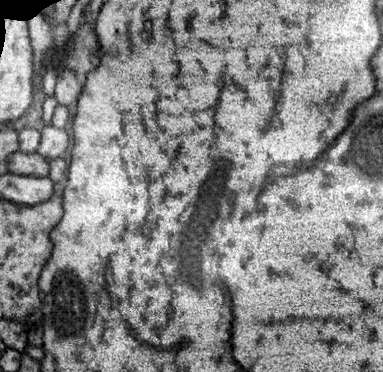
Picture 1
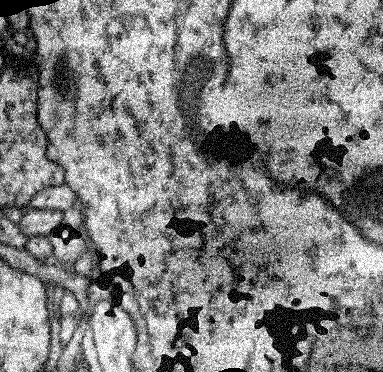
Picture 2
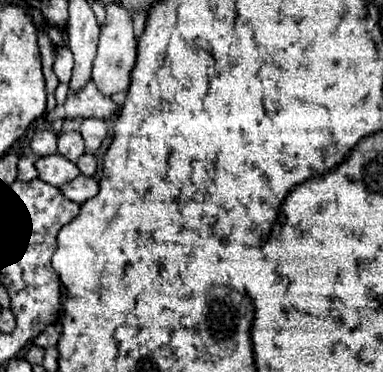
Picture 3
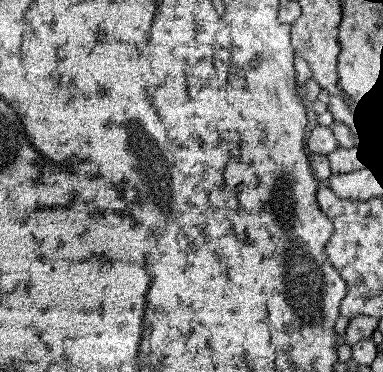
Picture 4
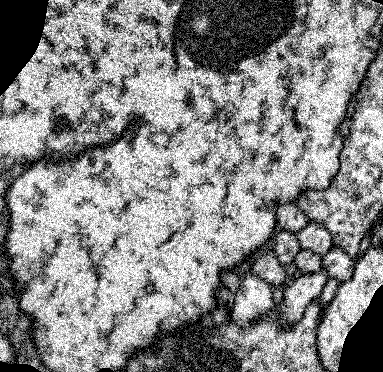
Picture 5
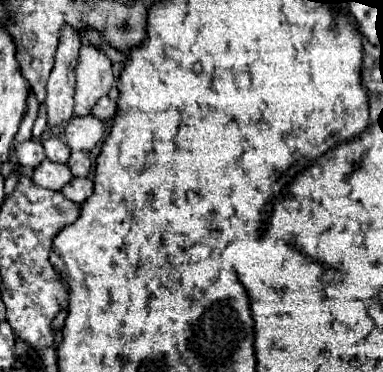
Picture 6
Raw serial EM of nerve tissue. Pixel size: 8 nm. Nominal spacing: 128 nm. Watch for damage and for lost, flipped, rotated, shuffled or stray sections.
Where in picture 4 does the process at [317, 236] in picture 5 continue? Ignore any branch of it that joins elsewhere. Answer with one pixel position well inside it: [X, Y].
[344, 161]

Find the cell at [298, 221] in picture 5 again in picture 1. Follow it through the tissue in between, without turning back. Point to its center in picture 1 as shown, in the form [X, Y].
[30, 191]

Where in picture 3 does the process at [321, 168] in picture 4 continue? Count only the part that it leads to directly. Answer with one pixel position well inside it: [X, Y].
[87, 163]

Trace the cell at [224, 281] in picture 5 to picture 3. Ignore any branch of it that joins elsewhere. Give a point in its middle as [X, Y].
[89, 104]

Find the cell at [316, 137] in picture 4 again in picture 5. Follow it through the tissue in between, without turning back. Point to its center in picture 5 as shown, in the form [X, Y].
[308, 260]

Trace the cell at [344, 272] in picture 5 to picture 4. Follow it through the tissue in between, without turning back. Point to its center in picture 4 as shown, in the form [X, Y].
[342, 133]

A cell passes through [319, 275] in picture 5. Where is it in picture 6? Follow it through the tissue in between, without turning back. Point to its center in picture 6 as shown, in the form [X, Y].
[61, 85]

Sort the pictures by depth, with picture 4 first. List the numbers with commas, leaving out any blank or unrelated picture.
4, 1, 2, 3, 6, 5

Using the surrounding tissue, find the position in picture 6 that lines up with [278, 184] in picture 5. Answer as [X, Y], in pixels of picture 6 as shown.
[111, 217]

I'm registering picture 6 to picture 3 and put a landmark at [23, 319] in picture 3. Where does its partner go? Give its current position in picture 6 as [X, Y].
[19, 322]

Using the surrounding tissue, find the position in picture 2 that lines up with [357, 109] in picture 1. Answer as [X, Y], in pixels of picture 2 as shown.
[372, 242]

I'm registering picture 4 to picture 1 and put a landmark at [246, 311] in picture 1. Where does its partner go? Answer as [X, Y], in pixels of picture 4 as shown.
[130, 311]

